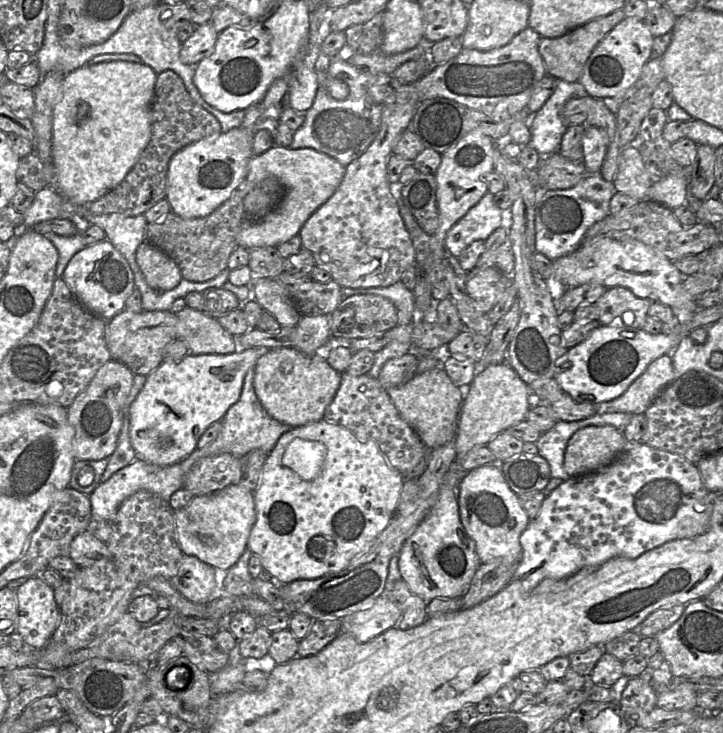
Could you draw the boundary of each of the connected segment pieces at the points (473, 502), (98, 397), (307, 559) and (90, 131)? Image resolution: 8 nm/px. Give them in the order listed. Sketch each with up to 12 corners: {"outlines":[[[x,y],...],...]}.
{"outlines":[[[501,466],[467,472],[461,522],[481,563],[518,565],[531,520]],[[111,359],[67,408],[76,460],[114,452],[133,386]],[[320,420],[268,454],[248,549],[280,584],[345,569],[405,482]],[[108,61],[65,75],[55,185],[76,208],[151,139],[158,74]]]}

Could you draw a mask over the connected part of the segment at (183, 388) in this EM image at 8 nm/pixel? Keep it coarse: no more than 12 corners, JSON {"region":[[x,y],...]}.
{"region":[[269,350],[163,361],[130,407],[137,459],[170,466]]}

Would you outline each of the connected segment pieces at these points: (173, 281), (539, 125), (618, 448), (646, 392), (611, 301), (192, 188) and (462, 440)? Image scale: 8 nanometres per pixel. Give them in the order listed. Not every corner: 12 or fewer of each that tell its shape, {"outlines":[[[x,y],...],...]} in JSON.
{"outlines":[[[149,242],[136,261],[155,291],[170,291],[183,279],[175,261]],[[558,79],[553,94],[531,116],[528,145],[541,157],[559,153],[570,126],[561,110],[586,92]],[[611,425],[585,427],[568,442],[571,478],[602,470],[628,446]],[[671,353],[596,414],[644,414],[674,381]],[[625,287],[597,300],[600,325],[643,328],[650,300]],[[254,128],[171,158],[166,198],[183,219],[211,214],[243,182]],[[506,362],[478,371],[455,463],[526,420],[530,386]]]}

